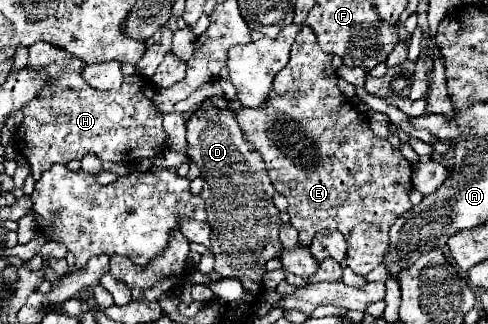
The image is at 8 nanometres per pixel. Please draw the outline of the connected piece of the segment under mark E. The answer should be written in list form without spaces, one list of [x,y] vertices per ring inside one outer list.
[[[303,25],[299,31],[291,47],[289,63],[275,75],[271,101],[257,109],[239,109],[237,121],[247,141],[261,153],[275,191],[289,201],[287,213],[291,225],[299,231],[299,243],[309,247],[321,225],[325,225],[325,229],[339,229],[347,241],[347,267],[357,275],[367,275],[377,267],[387,253],[391,225],[401,213],[413,207],[409,201],[409,193],[413,191],[413,169],[397,147],[371,131],[367,113],[359,111],[355,103],[339,91],[337,73],[331,67],[331,55],[321,51],[313,29]]]

